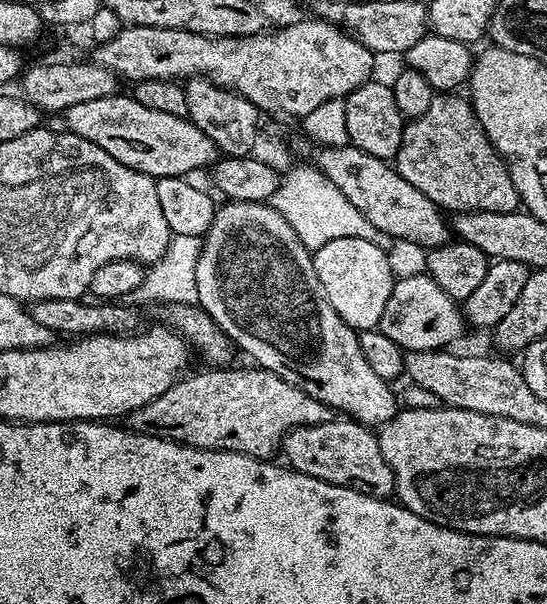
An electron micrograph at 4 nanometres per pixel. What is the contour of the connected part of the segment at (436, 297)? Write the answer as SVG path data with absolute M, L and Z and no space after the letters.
M418 271L410 277L398 276L393 283L391 299L387 299L387 307L383 307L383 319L380 331L391 339L391 343L399 343L399 347L410 353L445 349L464 329L467 322L459 308L439 283L424 272Z

